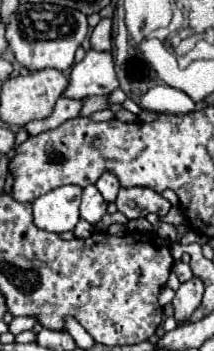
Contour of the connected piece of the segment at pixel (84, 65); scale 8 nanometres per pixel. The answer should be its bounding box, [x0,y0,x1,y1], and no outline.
[63,49,119,99]

